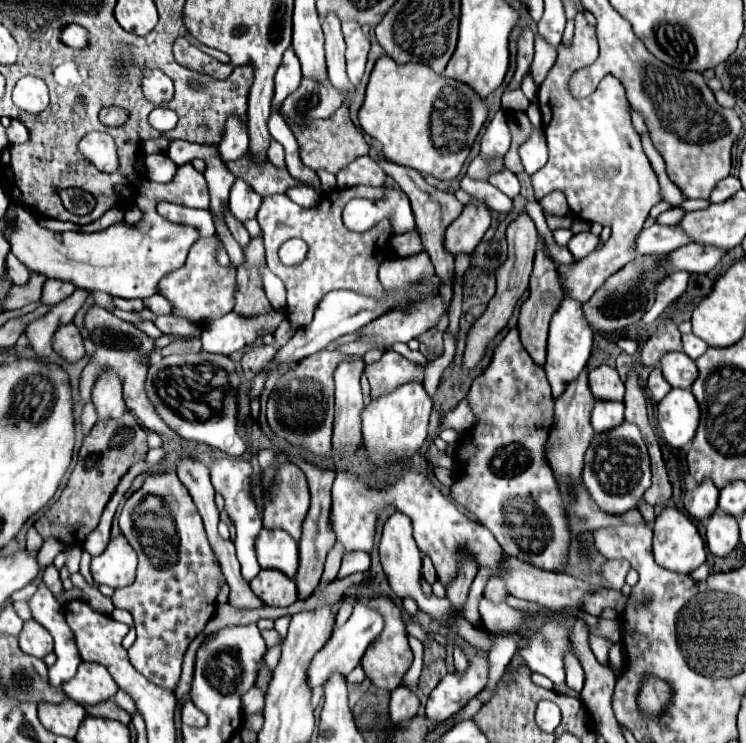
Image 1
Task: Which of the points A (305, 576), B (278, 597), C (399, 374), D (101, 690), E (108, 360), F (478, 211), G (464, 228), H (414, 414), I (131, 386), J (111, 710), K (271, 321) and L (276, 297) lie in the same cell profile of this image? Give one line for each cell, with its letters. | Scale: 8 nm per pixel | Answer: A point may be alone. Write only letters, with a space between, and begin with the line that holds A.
A
B
C
D
E I
F G
H
J
K
L

